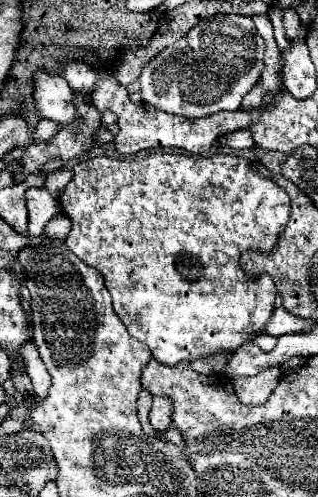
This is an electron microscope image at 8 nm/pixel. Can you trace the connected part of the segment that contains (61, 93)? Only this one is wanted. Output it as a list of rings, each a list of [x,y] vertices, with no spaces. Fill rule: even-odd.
[[[38,70],[34,74],[34,108],[36,116],[48,118],[54,122],[74,122],[74,106],[72,106],[72,90],[68,82],[46,70]]]

